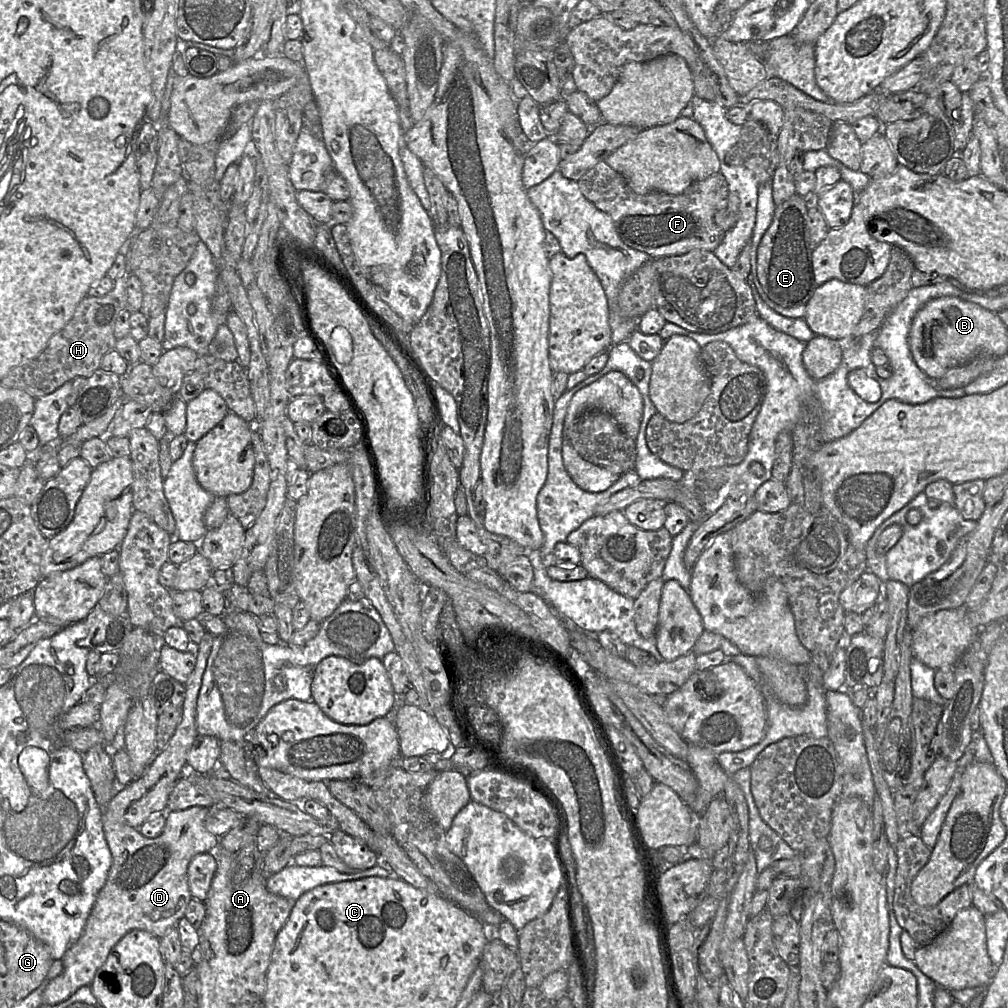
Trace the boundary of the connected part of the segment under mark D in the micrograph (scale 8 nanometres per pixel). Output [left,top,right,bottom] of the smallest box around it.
[42,806,219,1005]

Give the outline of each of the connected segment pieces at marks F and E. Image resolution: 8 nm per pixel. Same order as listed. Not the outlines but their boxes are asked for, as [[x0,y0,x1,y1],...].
[[578,161,727,258],[757,194,817,307]]

